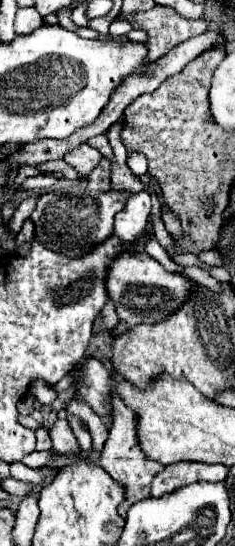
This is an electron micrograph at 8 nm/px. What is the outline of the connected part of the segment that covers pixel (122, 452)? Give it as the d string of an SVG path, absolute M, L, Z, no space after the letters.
M113 398L113 426L109 430L109 438L101 454L101 466L113 480L121 480L125 486L127 498L118 507L118 513L123 518L127 516L127 510L135 502L149 498L149 482L155 478L155 474L159 474L165 468L163 464L143 454L141 444L139 444L139 432L137 432L137 414L129 406L125 406L121 398Z

